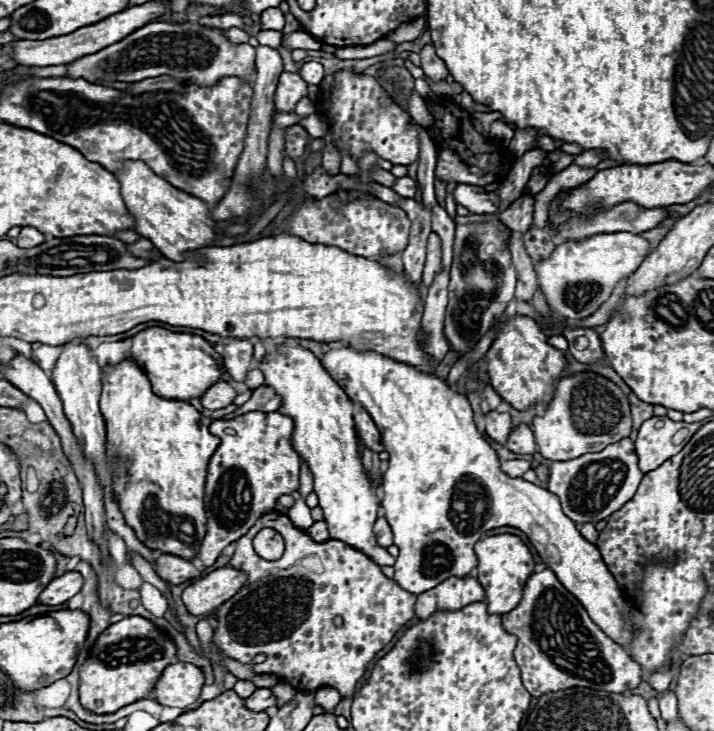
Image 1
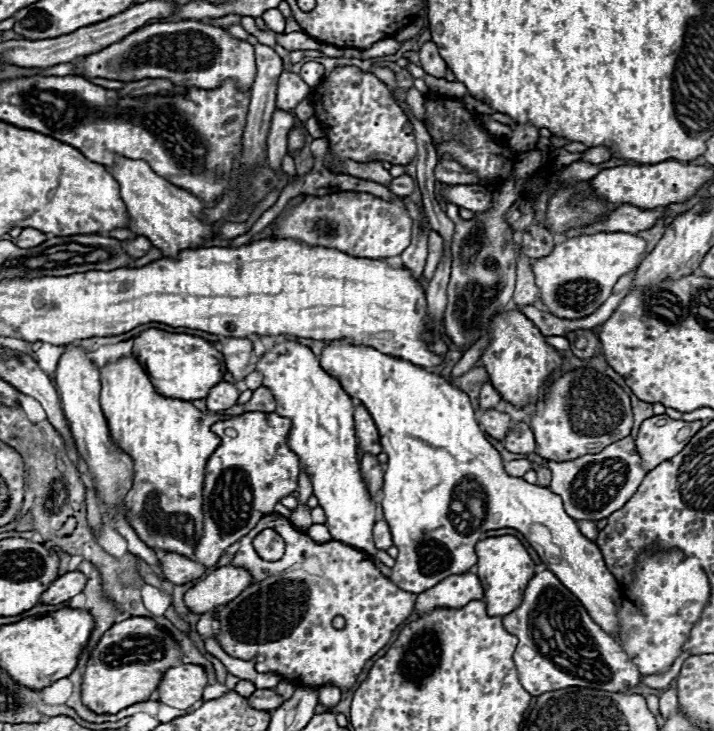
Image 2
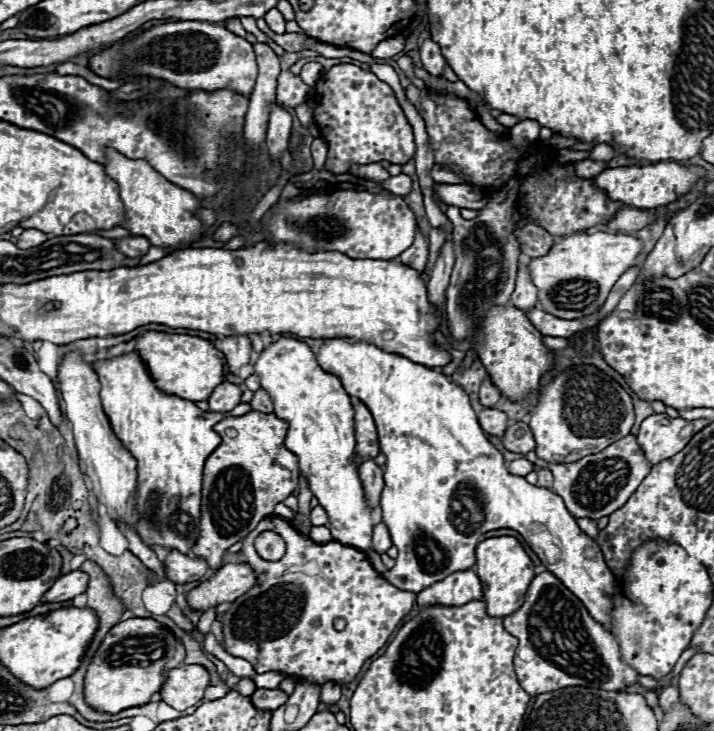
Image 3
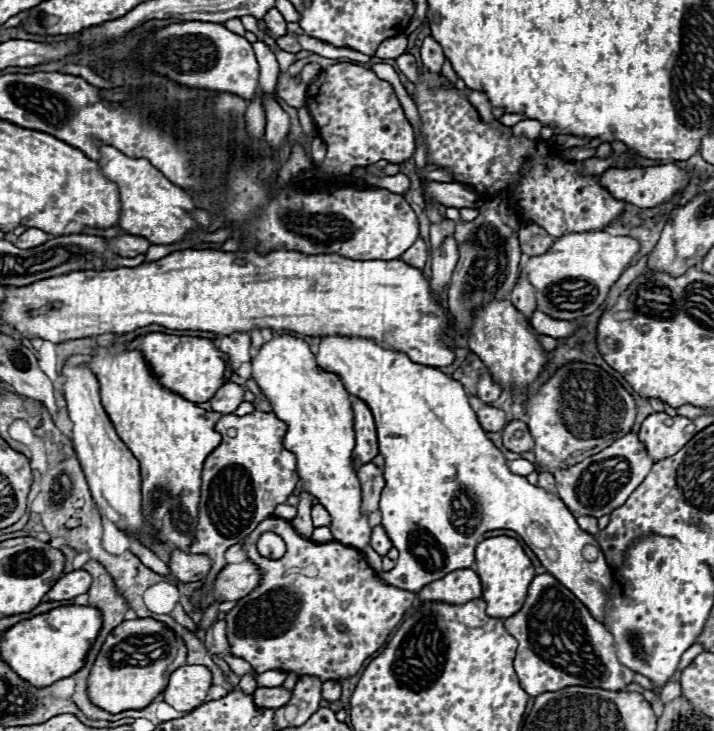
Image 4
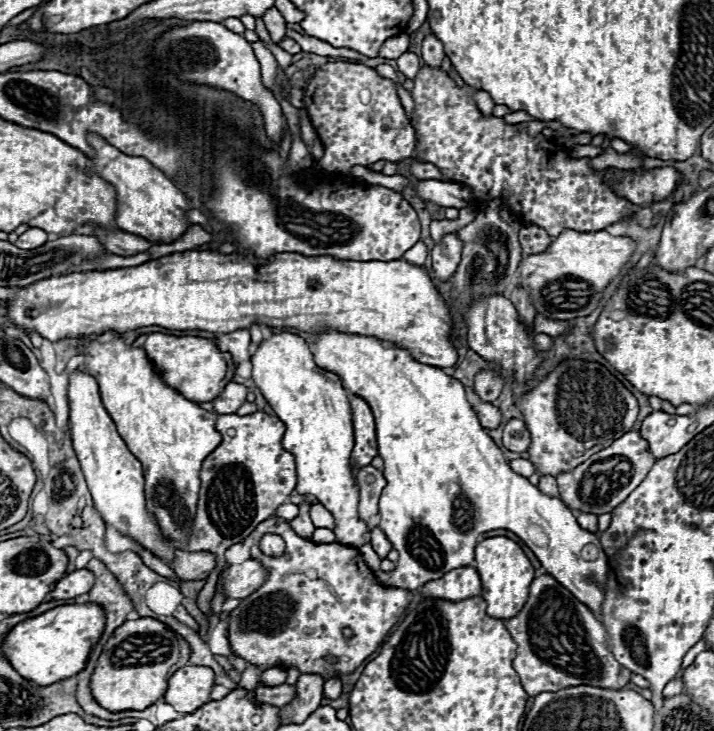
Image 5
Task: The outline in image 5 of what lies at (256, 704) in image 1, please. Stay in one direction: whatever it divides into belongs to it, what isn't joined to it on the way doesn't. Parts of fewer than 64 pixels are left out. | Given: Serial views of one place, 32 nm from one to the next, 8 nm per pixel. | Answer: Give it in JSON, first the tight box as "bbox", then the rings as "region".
{"bbox":[256,684,296,706],"region":[[[280,684],[280,686],[268,686],[268,688],[258,688],[256,690],[258,702],[264,704],[274,704],[274,706],[286,706],[296,698],[296,686],[290,684]]]}

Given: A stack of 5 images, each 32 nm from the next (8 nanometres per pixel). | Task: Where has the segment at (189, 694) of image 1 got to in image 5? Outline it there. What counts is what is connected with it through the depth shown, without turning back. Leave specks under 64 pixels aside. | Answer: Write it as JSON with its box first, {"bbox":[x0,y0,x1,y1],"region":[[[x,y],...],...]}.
{"bbox":[164,666,214,714],"region":[[[184,666],[172,674],[164,702],[174,706],[182,714],[192,714],[200,706],[210,702],[214,688],[214,670],[206,666]]]}

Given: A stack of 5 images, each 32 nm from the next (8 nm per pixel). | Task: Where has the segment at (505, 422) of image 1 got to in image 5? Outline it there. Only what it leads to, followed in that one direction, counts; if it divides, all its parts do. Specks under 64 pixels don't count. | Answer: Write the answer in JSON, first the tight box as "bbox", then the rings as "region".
{"bbox":[474,402,502,428],"region":[[[478,402],[474,410],[476,410],[478,420],[480,420],[480,424],[484,428],[496,428],[500,424],[500,420],[502,420],[500,410],[496,406],[492,406],[490,402]]]}

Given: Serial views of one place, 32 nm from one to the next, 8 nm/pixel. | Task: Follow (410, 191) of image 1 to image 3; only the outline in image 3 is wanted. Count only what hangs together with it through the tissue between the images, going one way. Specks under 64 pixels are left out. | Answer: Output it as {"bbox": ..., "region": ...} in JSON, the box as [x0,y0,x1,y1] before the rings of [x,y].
{"bbox":[376,174,412,196],"region":[[[406,174],[390,176],[388,180],[376,182],[376,184],[380,184],[382,188],[386,188],[388,192],[392,192],[392,194],[396,194],[396,196],[406,196],[406,194],[410,192],[410,188],[412,188],[412,184],[410,184],[410,178],[408,178]]]}

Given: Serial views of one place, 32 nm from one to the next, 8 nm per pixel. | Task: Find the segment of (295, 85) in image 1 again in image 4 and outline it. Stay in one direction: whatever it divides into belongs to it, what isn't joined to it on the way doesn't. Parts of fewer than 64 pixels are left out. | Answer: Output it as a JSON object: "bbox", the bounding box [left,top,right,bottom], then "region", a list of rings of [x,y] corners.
{"bbox":[278,72,306,108],"region":[[[282,72],[280,80],[278,80],[278,98],[290,106],[300,108],[300,106],[304,106],[304,94],[306,94],[306,84],[302,84],[300,80]]]}

